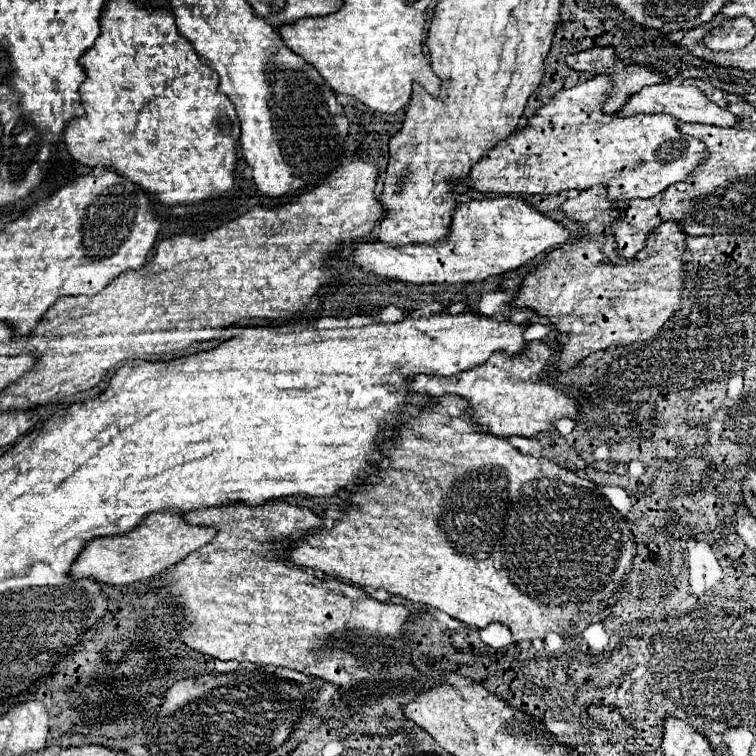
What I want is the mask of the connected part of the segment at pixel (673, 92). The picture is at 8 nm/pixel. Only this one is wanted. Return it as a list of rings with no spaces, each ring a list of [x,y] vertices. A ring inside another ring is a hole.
[[[672,81],[644,87],[636,95],[632,95],[632,99],[628,99],[628,103],[620,111],[616,111],[616,115],[620,115],[620,117],[632,117],[632,115],[640,115],[640,113],[666,113],[684,123],[706,123],[706,125],[716,125],[716,127],[734,127],[738,123],[736,115],[714,105],[696,87],[692,87],[692,85],[686,87],[682,83],[672,83]]]

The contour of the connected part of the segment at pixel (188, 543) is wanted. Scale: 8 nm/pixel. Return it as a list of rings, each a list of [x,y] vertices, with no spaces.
[[[156,511],[142,519],[132,531],[116,537],[98,537],[84,545],[80,555],[70,567],[70,579],[92,579],[96,583],[108,585],[130,585],[142,579],[150,579],[170,565],[182,561],[192,551],[210,543],[216,535],[212,527],[196,527],[188,525],[180,519],[178,513],[172,511]]]

